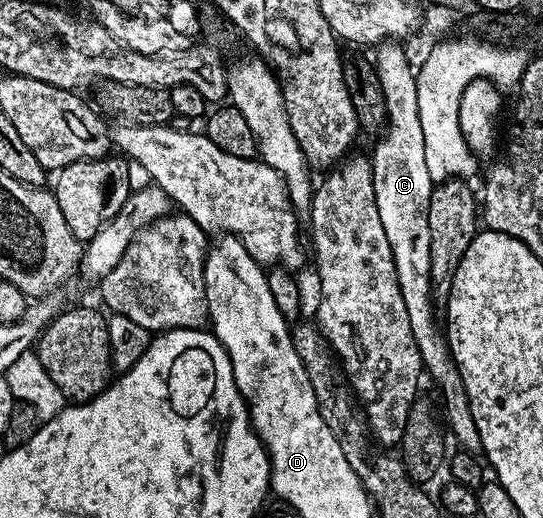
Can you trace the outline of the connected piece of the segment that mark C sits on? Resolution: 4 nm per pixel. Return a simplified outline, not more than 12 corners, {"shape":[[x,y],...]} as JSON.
{"shape":[[381,42],[386,124],[370,152],[378,219],[423,368],[461,450],[480,449],[436,326],[426,139],[414,65]]}

